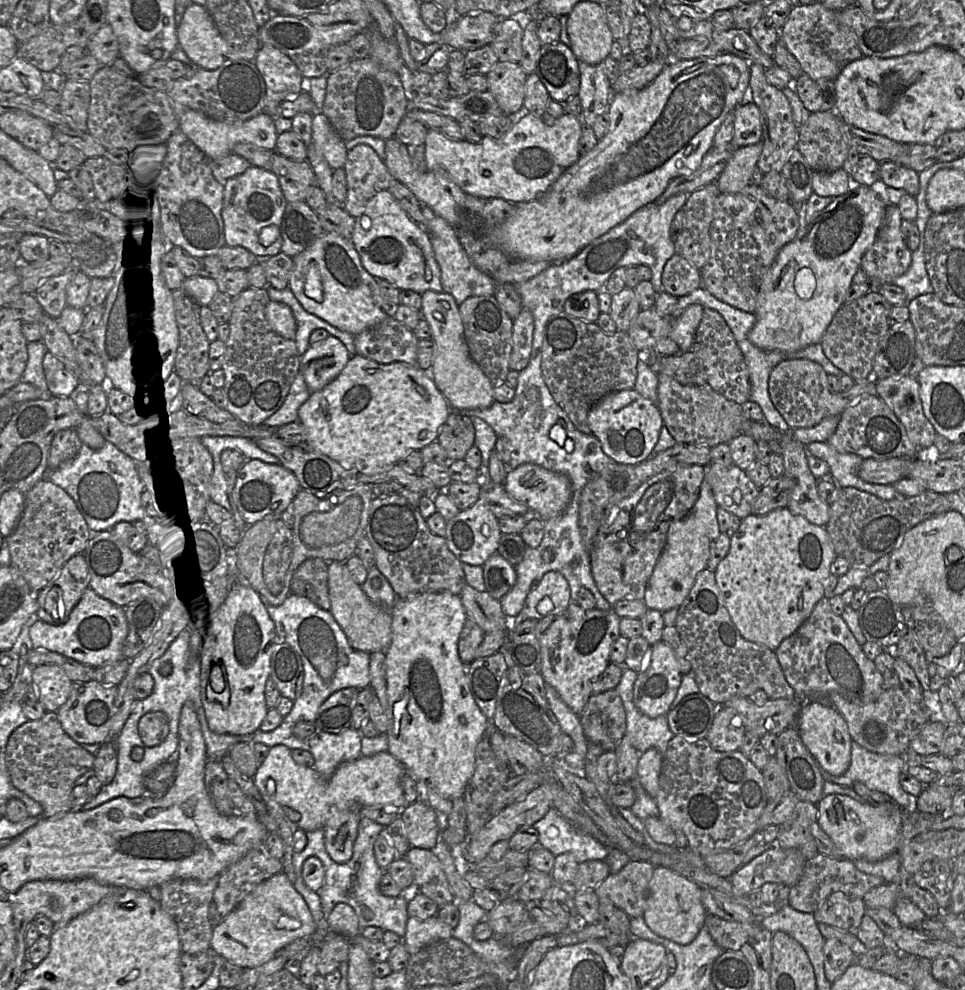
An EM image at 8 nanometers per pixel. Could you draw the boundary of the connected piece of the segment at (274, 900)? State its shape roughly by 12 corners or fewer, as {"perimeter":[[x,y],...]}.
{"perimeter":[[280,872],[220,923],[211,948],[243,969],[311,938],[316,924]]}

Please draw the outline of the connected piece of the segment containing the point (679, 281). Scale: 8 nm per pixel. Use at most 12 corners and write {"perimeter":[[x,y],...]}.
{"perimeter":[[675,253],[662,290],[676,297],[700,286],[701,271]]}

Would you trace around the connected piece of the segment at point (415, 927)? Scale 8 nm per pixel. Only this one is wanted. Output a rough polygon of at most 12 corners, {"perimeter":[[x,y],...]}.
{"perimeter":[[438,916],[409,917],[403,943],[416,954],[452,937],[453,928]]}

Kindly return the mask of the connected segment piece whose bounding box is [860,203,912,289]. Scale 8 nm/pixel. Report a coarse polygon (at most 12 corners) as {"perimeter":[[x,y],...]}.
{"perimeter":[[887,203],[860,268],[872,289],[911,264],[898,206]]}

